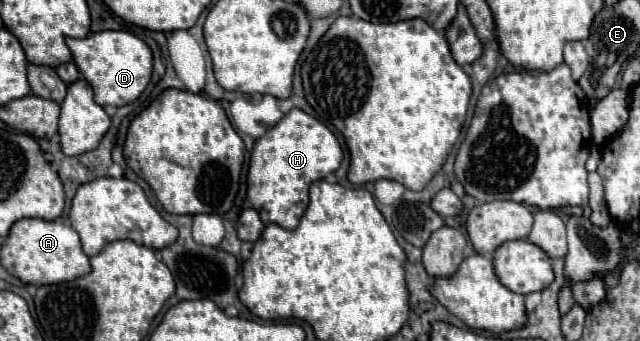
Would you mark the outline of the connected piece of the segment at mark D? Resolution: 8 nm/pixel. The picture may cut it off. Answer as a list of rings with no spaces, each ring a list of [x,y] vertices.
[[[100,31],[90,33],[84,39],[66,37],[66,45],[78,71],[94,89],[94,101],[98,105],[122,107],[122,103],[132,103],[150,83],[152,75],[152,53],[150,47],[128,31]]]

